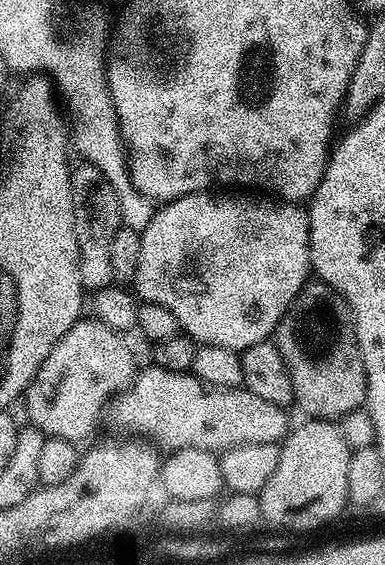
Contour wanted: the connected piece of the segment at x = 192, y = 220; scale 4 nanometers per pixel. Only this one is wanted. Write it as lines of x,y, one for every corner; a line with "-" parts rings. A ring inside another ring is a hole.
200,192
198,194
186,194
184,198
174,198
168,201
153,216
146,228
141,232
141,264
137,264
137,272
133,279
134,293
144,303
169,308
173,316
177,316
182,333
188,338
195,339
196,343
205,346
220,346
240,352
247,350
253,344
268,341
274,335
275,329
279,327
279,321
283,314
291,306
292,300
302,292
309,281
311,269
311,245
309,244
309,214
302,205
294,202
276,200
271,196
255,196
259,198
246,198
246,193
239,192
234,198
234,193

